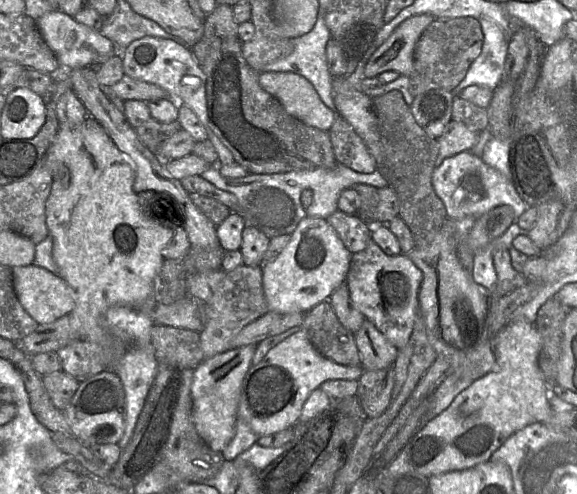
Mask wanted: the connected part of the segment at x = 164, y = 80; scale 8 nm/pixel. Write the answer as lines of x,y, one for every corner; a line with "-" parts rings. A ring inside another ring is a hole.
146,36
133,41
125,49
118,50
120,50
124,75
155,84
165,90
169,98
190,108
206,129
208,140
216,149
218,165
236,163
230,150
208,129
206,77
189,47
179,41

